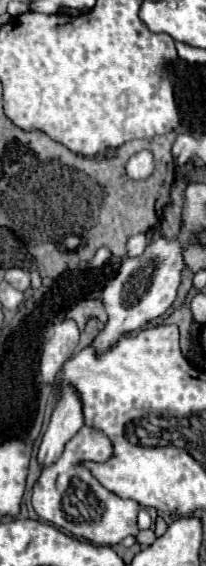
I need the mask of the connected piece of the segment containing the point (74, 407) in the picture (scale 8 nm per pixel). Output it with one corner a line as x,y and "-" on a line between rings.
65,388
61,400
57,402
51,422
41,438
41,446
37,452
37,462
41,468
51,466
65,450
65,442
69,442
83,426
81,402
73,388

